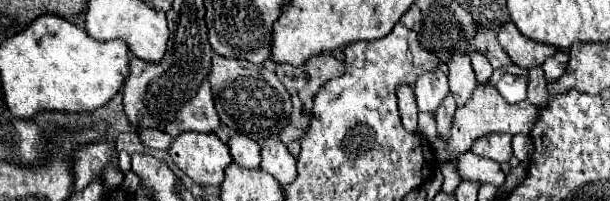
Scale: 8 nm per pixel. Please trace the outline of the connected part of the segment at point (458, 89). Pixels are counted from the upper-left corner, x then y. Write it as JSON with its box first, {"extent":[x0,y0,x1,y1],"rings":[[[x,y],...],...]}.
{"extent":[449,56,477,106],"rings":[[[453,56],[449,60],[449,86],[451,86],[451,94],[457,102],[457,106],[465,106],[467,100],[471,98],[473,90],[477,88],[477,78],[473,74],[469,56]]]}

